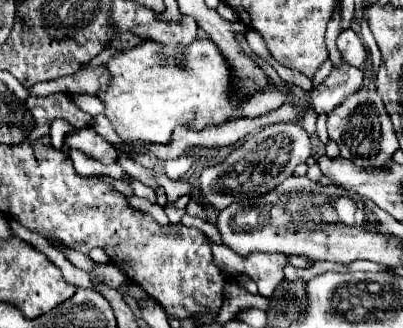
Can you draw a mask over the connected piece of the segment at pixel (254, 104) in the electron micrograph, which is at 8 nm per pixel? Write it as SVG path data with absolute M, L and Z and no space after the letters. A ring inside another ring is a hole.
M195 39L191 45L183 47L183 67L175 61L165 61L159 51L159 43L145 41L133 49L115 53L107 63L103 63L111 83L95 95L105 103L105 117L125 143L143 141L167 145L177 125L189 125L201 131L203 127L219 125L235 117L257 117L269 113L291 97L289 85L271 83L263 93L255 91L245 101L233 103L231 69L211 39Z

